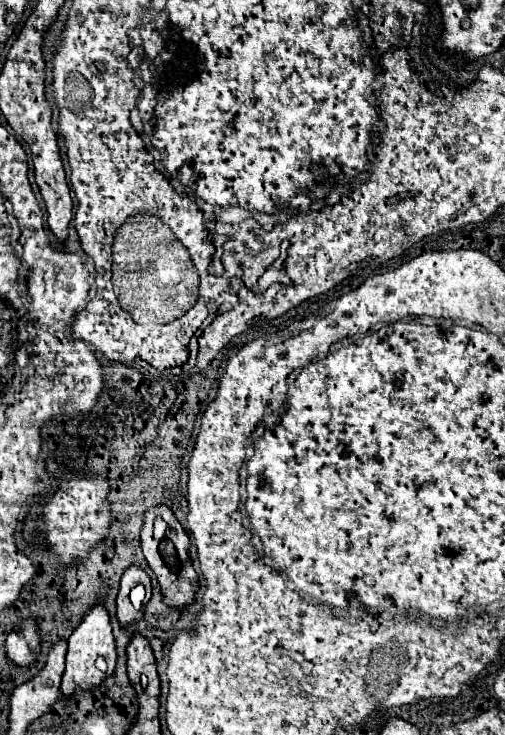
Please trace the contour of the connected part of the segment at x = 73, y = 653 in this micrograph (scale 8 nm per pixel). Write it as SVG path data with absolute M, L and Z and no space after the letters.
M97 602L91 606L91 610L83 616L79 626L73 630L69 636L69 650L67 650L67 666L61 682L61 692L63 696L71 696L75 692L87 690L87 688L97 688L101 680L115 670L115 642L111 634L111 618L103 602Z

